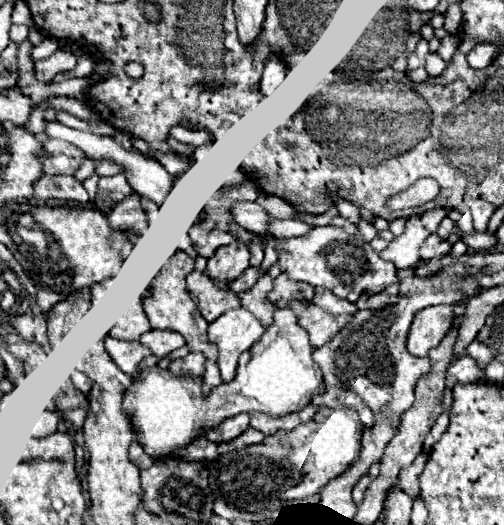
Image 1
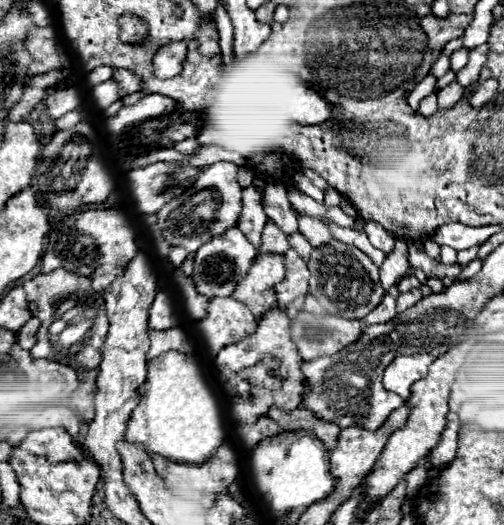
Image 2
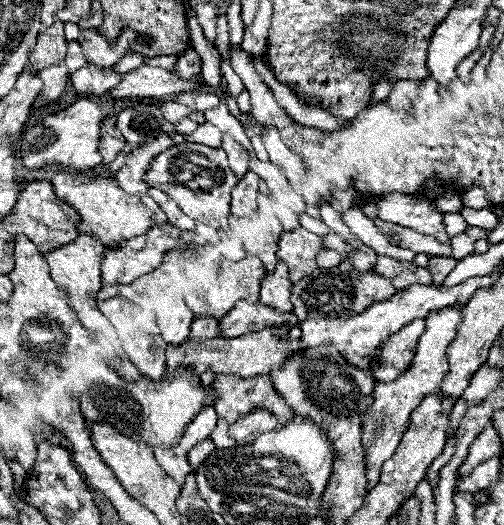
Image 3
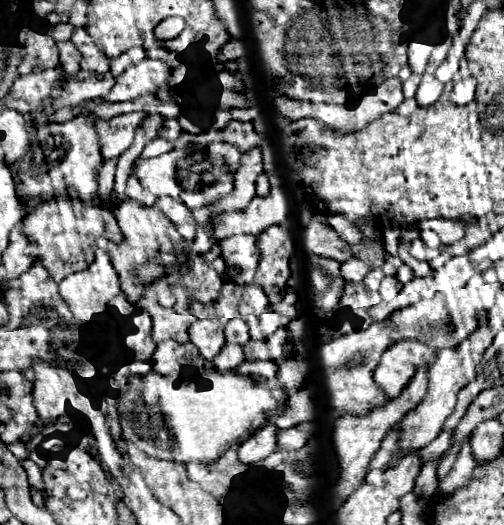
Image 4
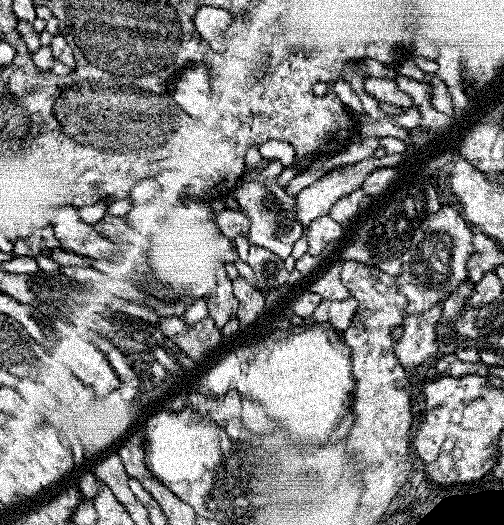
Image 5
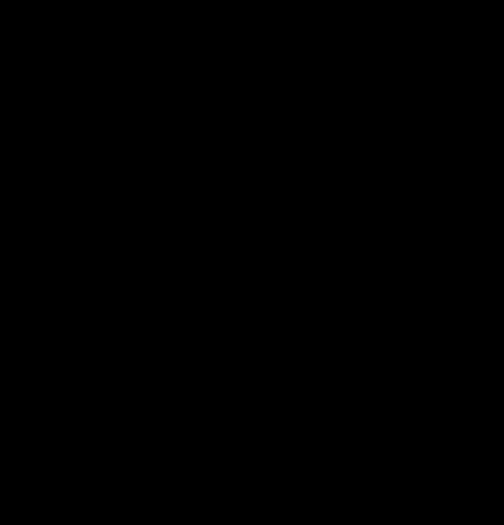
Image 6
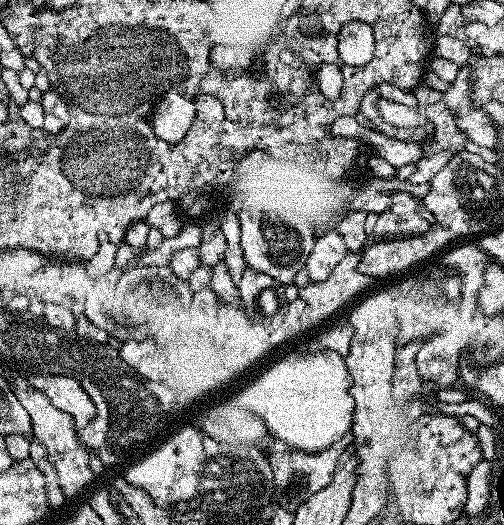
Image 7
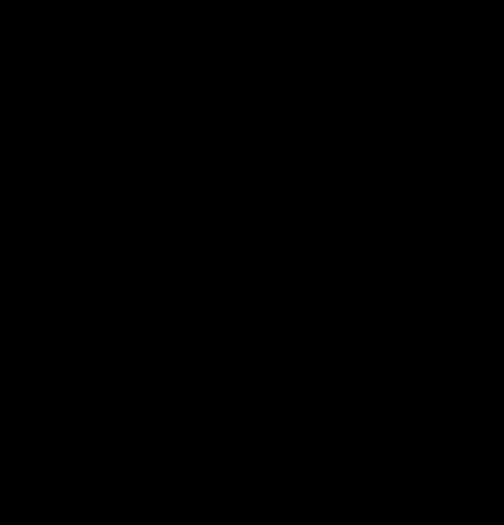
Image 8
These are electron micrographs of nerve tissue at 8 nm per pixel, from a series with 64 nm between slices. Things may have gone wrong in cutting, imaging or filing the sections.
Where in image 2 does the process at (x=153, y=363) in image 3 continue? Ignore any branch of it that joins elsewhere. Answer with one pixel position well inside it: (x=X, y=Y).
(x=161, y=342)

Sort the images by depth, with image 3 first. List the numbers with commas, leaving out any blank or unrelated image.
3, 4, 2, 7, 5, 1

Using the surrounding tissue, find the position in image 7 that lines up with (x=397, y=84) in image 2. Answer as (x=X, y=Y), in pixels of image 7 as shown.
(x=81, y=102)

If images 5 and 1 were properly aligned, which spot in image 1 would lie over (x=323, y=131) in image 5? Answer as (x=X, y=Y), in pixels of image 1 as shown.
(x=129, y=106)

